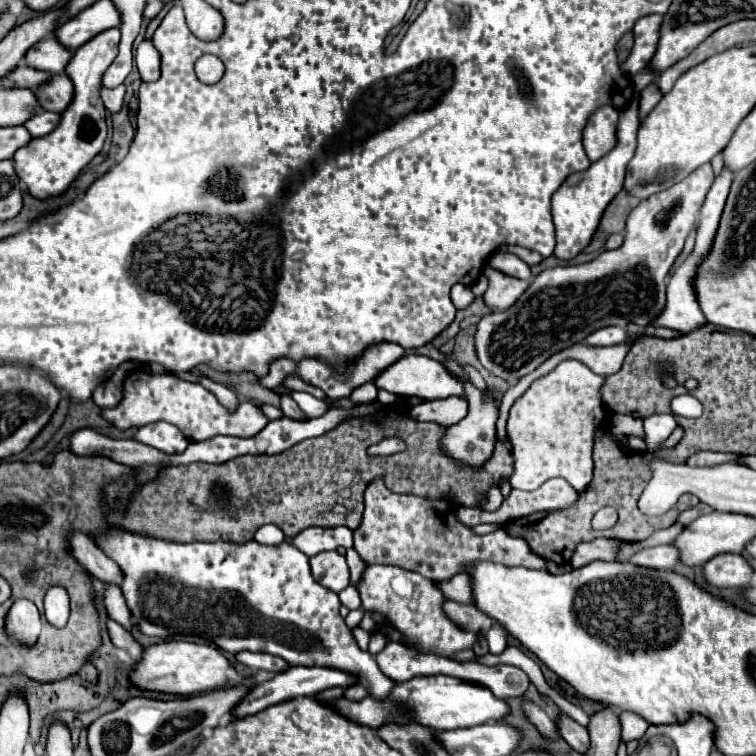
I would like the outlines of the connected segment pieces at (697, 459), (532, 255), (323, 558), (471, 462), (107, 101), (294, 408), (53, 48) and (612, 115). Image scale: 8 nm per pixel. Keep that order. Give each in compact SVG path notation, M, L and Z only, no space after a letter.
M696 452L688 458L688 466L718 466L718 464L740 464L738 454L718 454L718 452Z
M500 246L496 252L512 252L512 254L516 254L516 256L520 256L526 264L536 264L536 262L540 262L542 260L542 256L538 254L538 252L534 252L534 250L526 250L526 248L522 248L522 246Z
M326 550L310 558L312 576L332 592L340 592L350 586L350 570L346 558L336 550Z
M466 382L466 402L468 402L468 414L462 418L462 422L450 426L442 438L442 446L446 452L466 462L468 466L482 466L486 458L490 458L494 450L494 438L496 438L496 420L498 420L498 402L494 390L478 390L472 382Z
M124 84L114 88L114 90L102 88L102 100L104 100L104 106L108 112L120 112L120 108L124 104L124 92L126 92Z
M282 392L282 394L280 394L280 408L282 408L284 416L288 416L288 418L294 418L294 420L306 420L306 416L300 412L298 404L290 398L288 392Z
M50 34L48 38L40 40L26 52L24 62L30 68L38 68L48 74L60 74L60 72L64 72L64 66L68 64L70 56L72 56L72 52L66 50L62 44L58 44L58 40Z
M600 106L594 114L590 114L582 130L582 142L592 162L602 158L616 144L616 122L618 110L612 106Z

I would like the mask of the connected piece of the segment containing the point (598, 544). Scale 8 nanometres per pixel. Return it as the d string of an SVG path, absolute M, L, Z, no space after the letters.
M592 540L580 544L572 556L572 568L582 568L594 560L614 560L616 544L618 540Z

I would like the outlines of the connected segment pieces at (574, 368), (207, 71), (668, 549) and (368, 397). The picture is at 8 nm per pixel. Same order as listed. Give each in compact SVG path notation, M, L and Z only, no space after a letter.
M562 360L552 372L532 382L514 402L508 418L508 432L514 450L512 488L536 490L550 478L564 478L574 490L584 490L592 480L594 430L606 426L606 410L600 398L602 376L590 372L578 360Z
M204 54L202 58L198 58L196 62L196 76L200 82L204 84L216 84L224 74L224 64L220 62L220 58Z
M672 544L646 548L636 556L632 556L630 562L638 566L648 566L648 568L672 568L678 564L678 550Z
M366 382L366 384L358 386L358 388L354 388L352 394L350 394L350 398L354 398L360 404L360 402L372 402L372 400L376 400L376 394L378 394L378 388L372 382Z

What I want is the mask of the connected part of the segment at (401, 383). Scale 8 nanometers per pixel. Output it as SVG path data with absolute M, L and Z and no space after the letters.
M404 354L394 366L388 366L378 378L374 378L374 384L382 390L388 390L392 394L400 396L418 396L422 400L436 400L436 398L448 398L448 396L464 396L462 384L436 360L420 354Z

